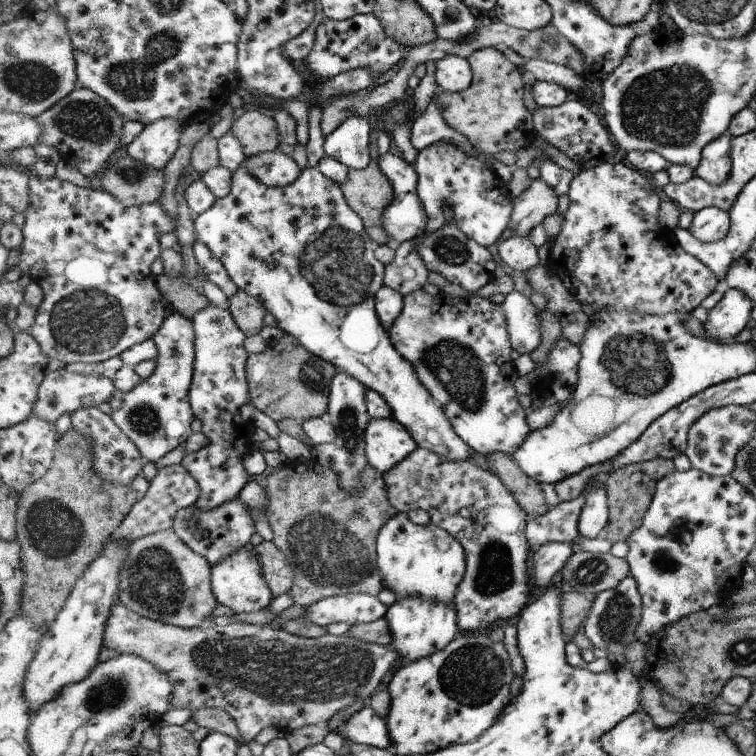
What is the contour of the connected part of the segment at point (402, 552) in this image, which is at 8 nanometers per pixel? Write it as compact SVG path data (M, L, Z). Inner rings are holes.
M397 513L382 526L377 537L377 563L383 587L392 590L396 600L410 596L453 604L466 572L466 554L461 542L432 522L414 524L407 513Z

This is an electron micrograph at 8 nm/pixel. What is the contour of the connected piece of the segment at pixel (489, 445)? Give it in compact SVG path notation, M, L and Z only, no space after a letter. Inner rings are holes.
M424 289L407 294L404 300L404 308L389 330L390 342L413 363L422 386L426 386L434 401L445 411L454 431L478 454L516 452L532 431L512 386L514 364L510 362L511 339L502 306L480 296L454 298L450 295L446 301L442 301Z

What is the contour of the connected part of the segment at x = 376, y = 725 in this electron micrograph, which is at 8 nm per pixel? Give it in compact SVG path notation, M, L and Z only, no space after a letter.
M368 704L352 714L338 730L333 731L354 743L388 749L390 738L386 721L378 716Z

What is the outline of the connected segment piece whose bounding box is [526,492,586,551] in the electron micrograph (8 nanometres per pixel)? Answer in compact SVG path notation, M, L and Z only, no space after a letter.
M584 492L571 500L562 501L551 507L546 514L529 517L526 523L526 538L534 551L548 542L575 543L580 536L578 520L581 508L584 506Z

